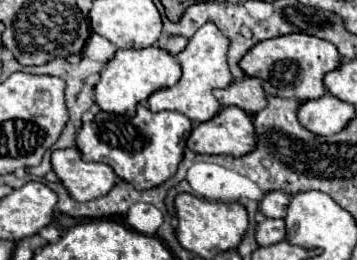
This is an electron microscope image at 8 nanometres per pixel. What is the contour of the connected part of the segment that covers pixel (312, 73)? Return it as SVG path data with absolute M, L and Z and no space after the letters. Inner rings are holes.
M285 34L269 40L261 40L249 48L249 52L241 58L239 66L247 76L261 78L263 90L267 96L279 98L297 98L297 100L313 100L325 94L323 76L337 68L341 62L337 48L331 42L309 34Z

